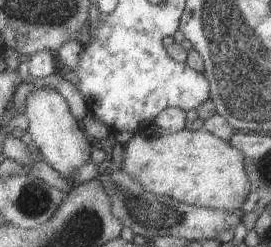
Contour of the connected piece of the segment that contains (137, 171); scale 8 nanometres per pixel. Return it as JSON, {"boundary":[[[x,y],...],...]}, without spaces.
{"boundary":[[[183,128],[177,132],[163,130],[151,136],[136,133],[123,148],[125,155],[120,169],[139,180],[141,186],[153,194],[225,212],[241,210],[249,194],[243,152],[233,148],[229,141],[202,129],[195,131]]]}

